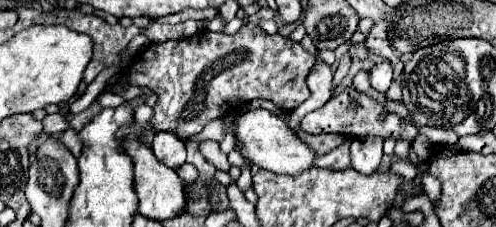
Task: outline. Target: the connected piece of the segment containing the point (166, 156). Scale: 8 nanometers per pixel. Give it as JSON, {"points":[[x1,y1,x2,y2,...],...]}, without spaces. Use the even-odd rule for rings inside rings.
{"points":[[157,133,153,137,153,153,155,157,167,165,169,169,177,169,185,163,185,143,177,139,173,133]]}

